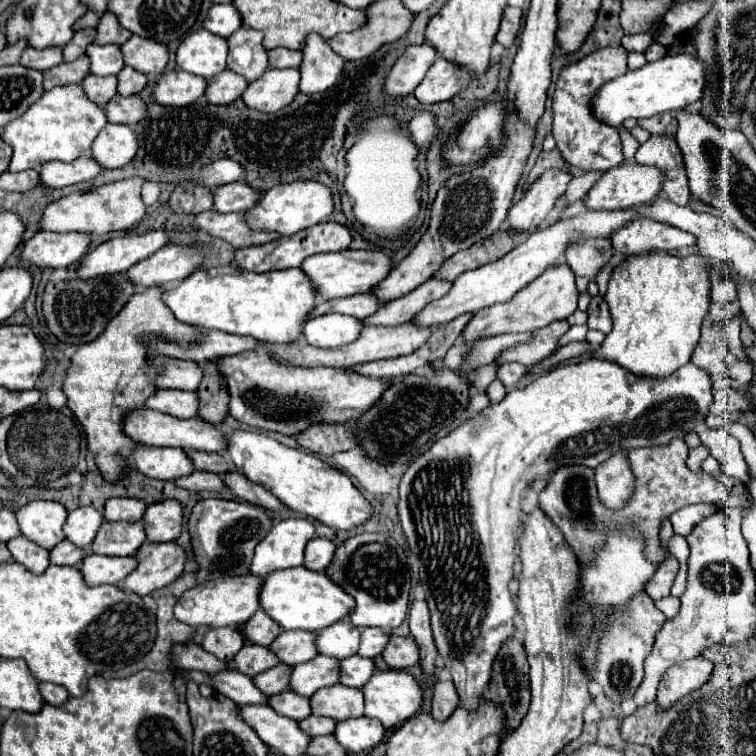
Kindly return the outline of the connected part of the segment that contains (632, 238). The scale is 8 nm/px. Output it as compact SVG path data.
M632 220L628 228L620 228L612 238L612 248L622 254L638 254L648 250L682 250L696 246L696 236L656 220Z

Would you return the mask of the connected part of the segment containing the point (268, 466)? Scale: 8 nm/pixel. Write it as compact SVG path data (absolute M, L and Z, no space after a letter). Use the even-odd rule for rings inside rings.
M244 430L232 432L228 436L228 448L224 450L224 456L238 470L242 470L248 480L264 486L288 508L314 518L334 530L352 530L370 520L374 514L374 506L362 496L362 492L350 482L346 474L332 468L310 452L288 448L264 434Z

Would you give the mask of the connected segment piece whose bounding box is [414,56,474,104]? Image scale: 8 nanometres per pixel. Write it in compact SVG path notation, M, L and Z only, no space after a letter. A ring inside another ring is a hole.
M438 56L436 64L432 64L426 78L418 84L414 96L424 104L450 100L454 94L466 88L472 80L474 78L466 68L460 68L458 64L452 64L446 58Z

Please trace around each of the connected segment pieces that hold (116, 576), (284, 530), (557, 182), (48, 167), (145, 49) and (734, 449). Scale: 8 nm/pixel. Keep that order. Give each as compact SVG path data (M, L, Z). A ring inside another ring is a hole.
M88 554L80 562L80 572L88 586L120 584L134 568L136 568L136 558L112 558L112 556Z
M288 518L272 526L268 536L256 546L250 572L266 576L272 570L302 566L304 546L314 538L314 526L304 518Z
M558 168L546 170L510 208L508 214L510 230L518 234L532 234L540 226L540 222L548 216L548 212L554 208L554 202L566 192L570 182L572 182L570 172Z
M80 156L74 162L46 162L40 168L40 184L48 188L66 188L72 184L92 180L100 172L102 166L86 156Z
M132 34L122 46L122 56L124 64L136 68L138 72L144 72L146 76L158 76L164 72L168 64L168 50L164 44L156 40L144 40L136 34ZM152 70L162 70L162 72L152 72Z
M726 428L700 430L698 436L702 444L708 448L708 452L720 460L724 474L730 474L740 478L742 482L748 482L748 474L744 474L746 464L744 464L744 458L740 456L740 444Z

